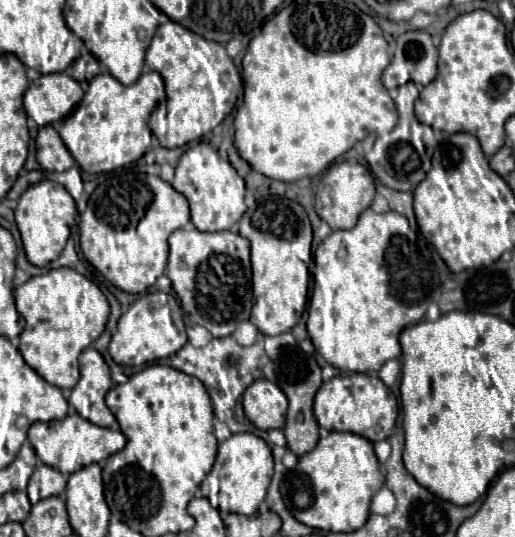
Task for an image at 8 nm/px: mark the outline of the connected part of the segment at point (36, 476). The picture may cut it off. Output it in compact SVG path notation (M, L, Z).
M39 463L29 479L29 487L27 487L27 493L29 493L29 501L31 503L37 503L45 497L51 497L51 495L59 495L65 491L65 485L67 485L67 479L61 471L55 471L53 467L47 467L45 463Z

